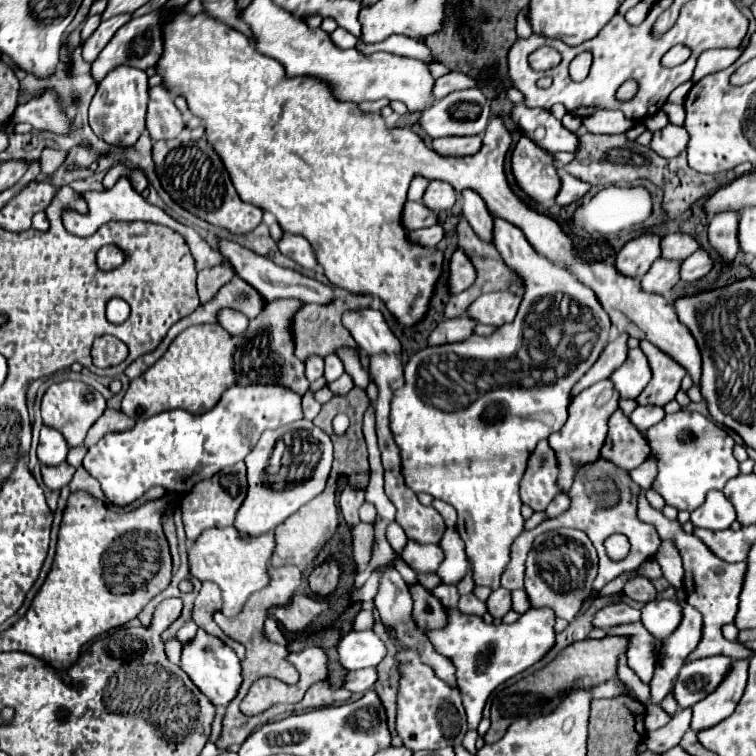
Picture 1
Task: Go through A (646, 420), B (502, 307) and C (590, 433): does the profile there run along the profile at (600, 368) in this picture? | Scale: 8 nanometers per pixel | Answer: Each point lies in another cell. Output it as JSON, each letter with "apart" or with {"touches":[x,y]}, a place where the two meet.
{"A":"apart","B":"apart","C":{"touches":[592,385]}}

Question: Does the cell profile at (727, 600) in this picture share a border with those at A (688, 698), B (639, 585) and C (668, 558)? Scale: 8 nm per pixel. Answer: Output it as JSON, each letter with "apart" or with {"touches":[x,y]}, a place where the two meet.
{"A":{"touches":[712,655]},"B":"apart","C":{"touches":[679,557]}}

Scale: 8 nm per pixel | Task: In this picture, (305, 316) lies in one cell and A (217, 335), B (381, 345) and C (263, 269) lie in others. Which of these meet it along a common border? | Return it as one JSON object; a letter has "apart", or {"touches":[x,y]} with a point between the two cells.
{"A":{"touches":[294,336]},"B":{"touches":[349,330]},"C":{"touches":[320,303]}}

